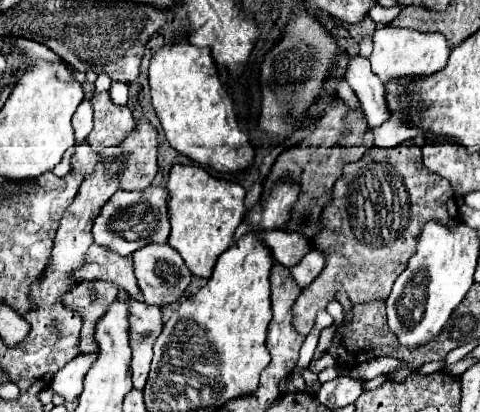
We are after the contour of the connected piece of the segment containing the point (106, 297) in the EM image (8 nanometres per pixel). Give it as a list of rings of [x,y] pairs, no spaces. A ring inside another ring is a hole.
[[[82,281],[76,289],[66,293],[64,305],[74,309],[82,315],[84,325],[80,333],[80,351],[82,353],[96,353],[98,341],[94,337],[94,329],[102,315],[110,309],[119,288],[108,281]]]

